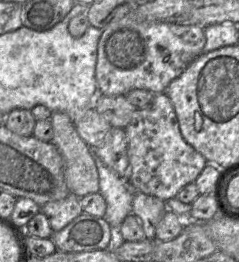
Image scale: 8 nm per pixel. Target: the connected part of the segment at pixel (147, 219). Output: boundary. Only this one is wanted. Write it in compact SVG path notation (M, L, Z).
M134 191L132 213L142 223L147 239L155 239L156 227L166 210L165 201L143 192Z

